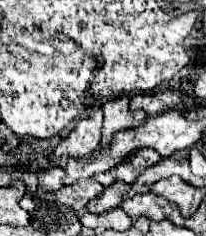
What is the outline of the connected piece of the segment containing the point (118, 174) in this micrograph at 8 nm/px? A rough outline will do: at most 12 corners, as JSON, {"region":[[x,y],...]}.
{"region":[[138,149],[114,169],[96,175],[102,185],[132,183],[160,161],[152,149]]}

